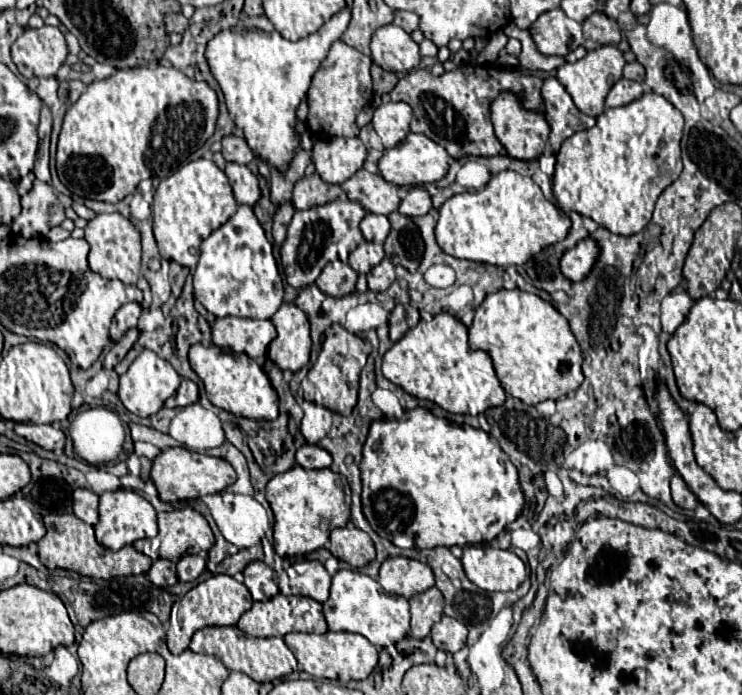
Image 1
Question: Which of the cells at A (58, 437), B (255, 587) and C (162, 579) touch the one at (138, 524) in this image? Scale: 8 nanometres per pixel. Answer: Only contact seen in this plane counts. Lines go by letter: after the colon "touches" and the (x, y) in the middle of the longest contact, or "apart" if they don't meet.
A: apart
B: apart
C: apart

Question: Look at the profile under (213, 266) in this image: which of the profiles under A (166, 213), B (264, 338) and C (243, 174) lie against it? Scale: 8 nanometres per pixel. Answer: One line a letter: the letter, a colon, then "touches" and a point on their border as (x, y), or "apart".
A: touches (210, 234)
B: touches (242, 318)
C: touches (246, 205)

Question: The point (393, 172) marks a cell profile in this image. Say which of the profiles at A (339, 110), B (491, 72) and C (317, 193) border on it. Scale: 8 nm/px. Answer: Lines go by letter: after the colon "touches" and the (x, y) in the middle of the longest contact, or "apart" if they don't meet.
A: apart
B: touches (434, 141)
C: apart

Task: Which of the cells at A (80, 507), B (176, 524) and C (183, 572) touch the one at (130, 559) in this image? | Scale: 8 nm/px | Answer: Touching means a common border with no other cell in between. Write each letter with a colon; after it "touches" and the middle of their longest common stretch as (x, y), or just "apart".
A: touches (81, 519)
B: touches (143, 553)
C: apart

